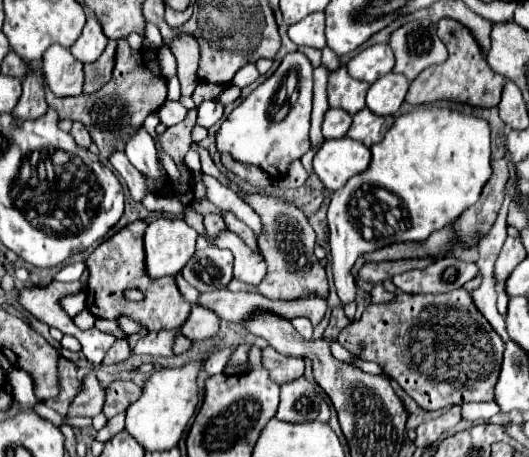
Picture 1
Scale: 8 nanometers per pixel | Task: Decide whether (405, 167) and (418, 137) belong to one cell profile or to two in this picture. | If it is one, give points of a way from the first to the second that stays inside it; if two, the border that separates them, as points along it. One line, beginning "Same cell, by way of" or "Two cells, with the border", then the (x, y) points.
Same cell, by way of (415, 152)

